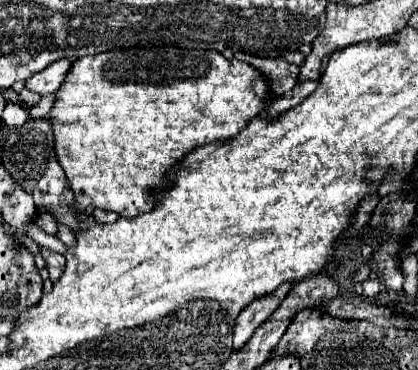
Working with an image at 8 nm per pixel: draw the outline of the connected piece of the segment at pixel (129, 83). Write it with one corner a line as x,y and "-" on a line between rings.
164,46
110,50
78,58
58,88
48,116
54,132
56,160
64,168
74,192
76,212
92,206
132,218
150,210
154,190
164,188
168,168
178,164
196,146
230,138
246,128
248,120
264,110
266,98
268,80
256,68
236,58
226,60
214,50

